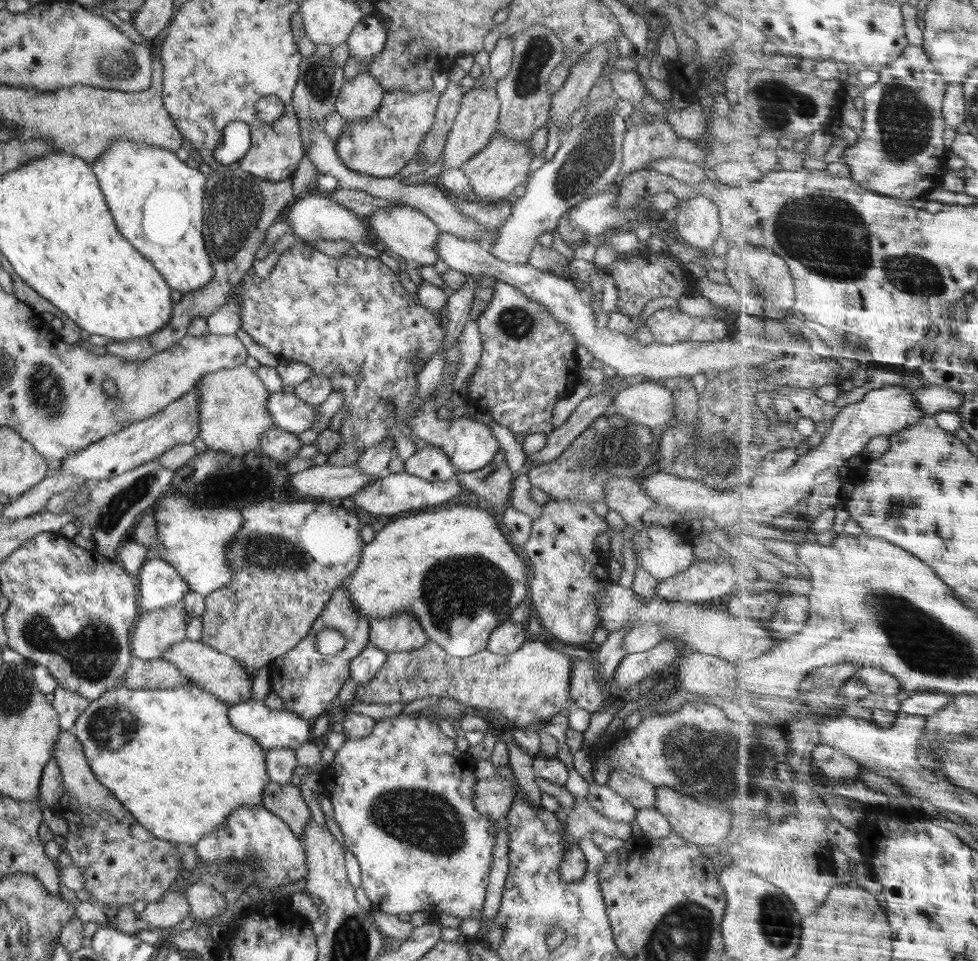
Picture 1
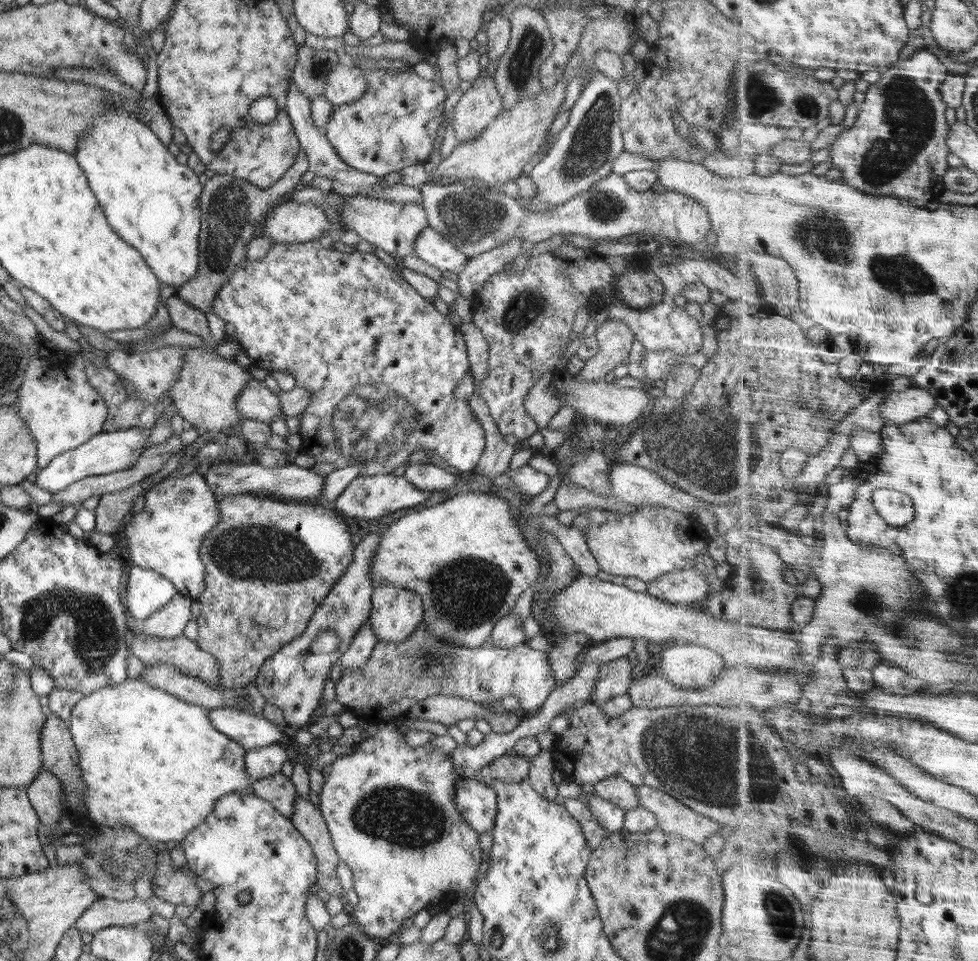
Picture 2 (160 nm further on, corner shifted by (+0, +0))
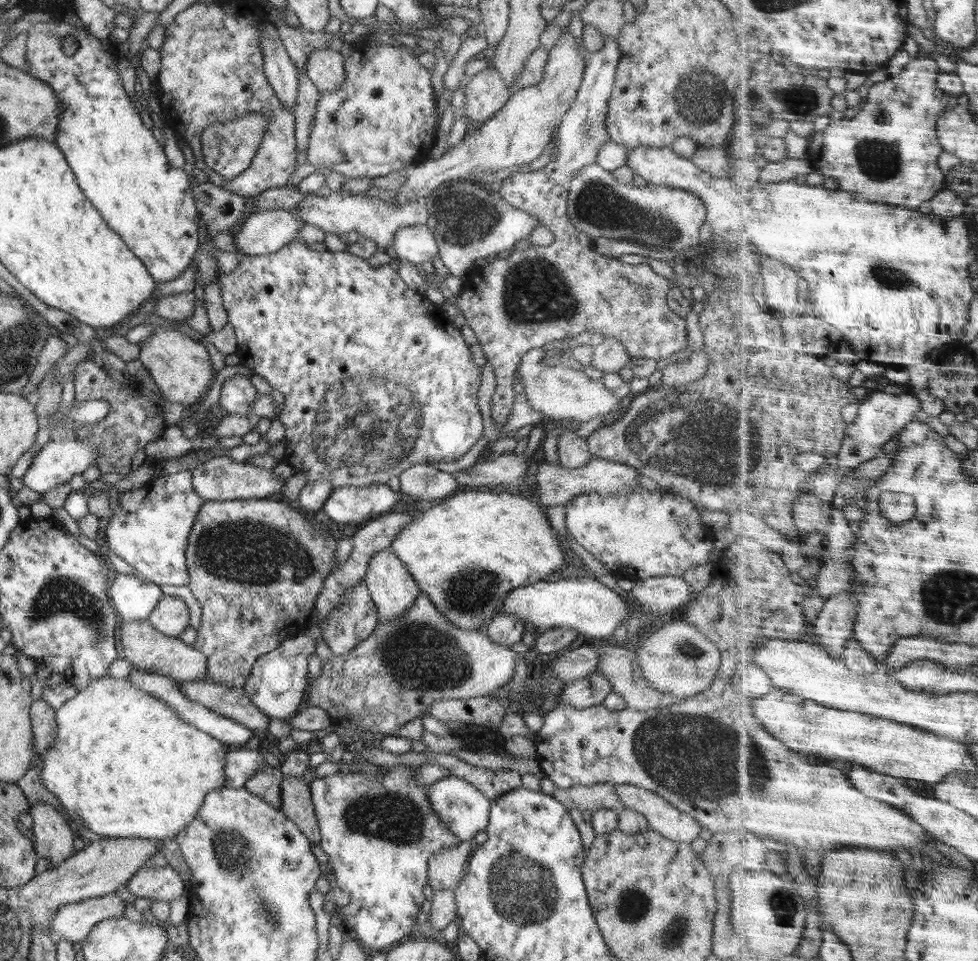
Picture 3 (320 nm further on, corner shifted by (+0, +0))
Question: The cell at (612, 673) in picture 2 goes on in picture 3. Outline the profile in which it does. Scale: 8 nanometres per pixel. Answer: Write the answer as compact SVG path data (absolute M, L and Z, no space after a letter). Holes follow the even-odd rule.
M595 671L587 677L566 684L559 696L559 704L588 708L602 704L604 697L612 691L610 681L601 672Z

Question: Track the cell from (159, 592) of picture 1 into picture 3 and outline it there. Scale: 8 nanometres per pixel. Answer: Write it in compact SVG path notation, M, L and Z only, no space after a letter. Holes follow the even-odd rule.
M119 574L112 580L107 594L121 620L148 620L150 613L164 596L158 584L140 575Z

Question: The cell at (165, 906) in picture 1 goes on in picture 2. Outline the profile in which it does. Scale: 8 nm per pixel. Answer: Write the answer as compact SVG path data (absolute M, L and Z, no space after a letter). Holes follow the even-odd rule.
M101 897L94 901L75 923L81 934L95 932L110 926L139 926L152 922L151 917L158 915L154 909L138 898L119 901Z

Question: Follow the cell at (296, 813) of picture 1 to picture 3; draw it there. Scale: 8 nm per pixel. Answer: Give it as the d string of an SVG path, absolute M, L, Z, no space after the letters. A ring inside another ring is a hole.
M266 764L249 778L243 788L273 808L281 809L282 789L280 789L280 784L282 784L282 780L284 780L284 775L280 767L272 767Z

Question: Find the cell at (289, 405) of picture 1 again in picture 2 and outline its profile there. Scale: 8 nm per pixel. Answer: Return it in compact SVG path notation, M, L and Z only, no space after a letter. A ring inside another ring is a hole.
M256 379L239 392L236 406L243 418L267 422L270 424L275 418L287 419L281 412L278 395L272 393L268 387Z

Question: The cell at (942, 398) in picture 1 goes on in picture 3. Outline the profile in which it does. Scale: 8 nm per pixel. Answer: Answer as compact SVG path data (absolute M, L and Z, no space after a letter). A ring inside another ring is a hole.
M878 392L864 399L864 404L860 405L860 414L855 423L849 424L847 430L846 441L842 451L838 454L838 473L840 475L848 474L868 462L878 458L882 448L898 437L912 421L915 420L917 412L923 409L921 398L916 392L908 392L906 394L886 394L886 392Z

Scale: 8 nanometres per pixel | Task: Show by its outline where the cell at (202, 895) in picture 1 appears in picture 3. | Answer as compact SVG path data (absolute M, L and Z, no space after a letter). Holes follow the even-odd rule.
M170 865L140 867L127 882L127 889L138 898L164 900L169 903L186 894L180 875Z

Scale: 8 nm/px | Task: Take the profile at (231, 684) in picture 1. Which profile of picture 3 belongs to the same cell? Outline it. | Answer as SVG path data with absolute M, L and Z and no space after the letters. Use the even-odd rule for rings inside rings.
M120 620L118 640L122 641L124 656L136 668L167 676L176 682L205 680L207 676L207 658L203 652L188 646L179 637L166 636L158 632L149 622Z

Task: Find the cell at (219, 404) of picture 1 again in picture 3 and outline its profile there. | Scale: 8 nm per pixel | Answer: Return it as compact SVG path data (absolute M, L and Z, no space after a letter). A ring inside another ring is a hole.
M160 328L158 332L152 332L148 340L140 342L140 356L137 360L146 367L150 377L171 403L180 403L188 410L196 402L200 404L205 400L204 393L208 390L208 384L214 375L213 365L204 343L196 343L192 338L185 336L176 330Z

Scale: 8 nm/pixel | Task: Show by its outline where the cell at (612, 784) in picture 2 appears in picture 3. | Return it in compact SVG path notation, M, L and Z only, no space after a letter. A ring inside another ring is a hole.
M597 783L592 786L576 786L574 788L556 788L552 794L558 803L568 810L578 809L580 812L605 809L617 814L622 813L624 807L620 803L620 796L616 795L614 786L610 783Z

